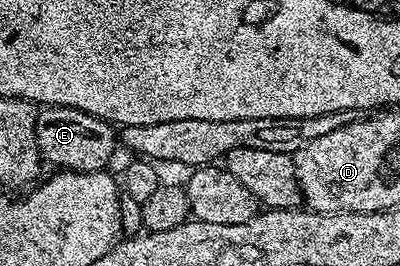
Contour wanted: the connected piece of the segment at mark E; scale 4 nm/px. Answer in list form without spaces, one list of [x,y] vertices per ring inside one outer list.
[[[46,106],[37,113],[36,142],[42,159],[55,168],[77,173],[105,170],[119,144],[114,125],[74,106]]]

